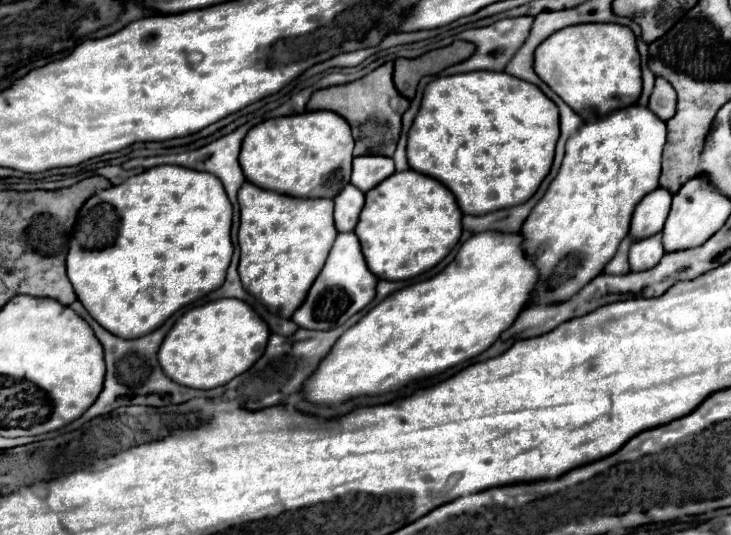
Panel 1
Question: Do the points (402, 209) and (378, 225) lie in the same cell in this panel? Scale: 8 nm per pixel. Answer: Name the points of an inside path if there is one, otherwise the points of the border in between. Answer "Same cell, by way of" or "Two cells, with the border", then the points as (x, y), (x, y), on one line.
Same cell, by way of (391, 216)

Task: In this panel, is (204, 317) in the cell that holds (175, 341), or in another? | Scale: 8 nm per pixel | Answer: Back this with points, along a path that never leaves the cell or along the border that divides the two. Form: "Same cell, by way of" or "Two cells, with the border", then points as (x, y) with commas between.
Same cell, by way of (183, 350), (208, 341)

